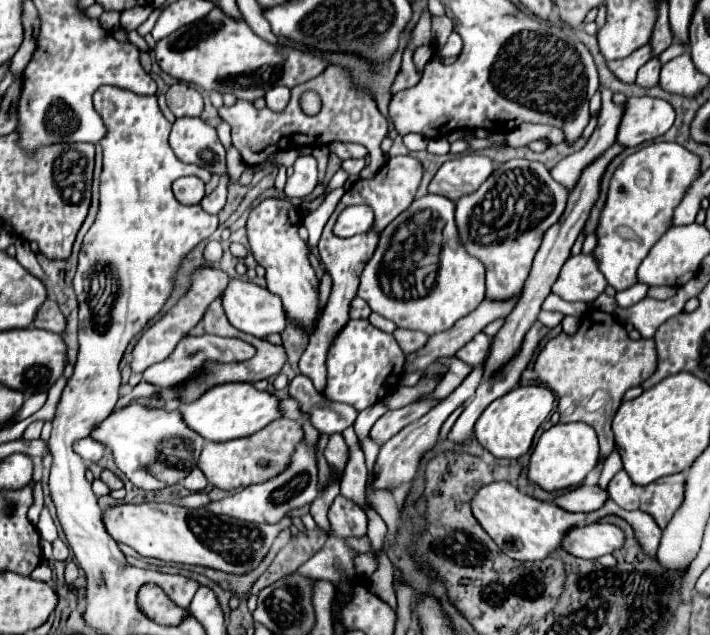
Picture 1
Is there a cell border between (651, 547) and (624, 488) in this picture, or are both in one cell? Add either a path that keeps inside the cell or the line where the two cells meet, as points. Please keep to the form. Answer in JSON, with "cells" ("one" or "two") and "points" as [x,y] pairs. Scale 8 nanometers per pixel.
{"cells":"two","points":[[614,506],[619,505],[623,510],[628,511],[646,512],[655,519],[655,522],[657,522],[659,528],[662,529]]}

